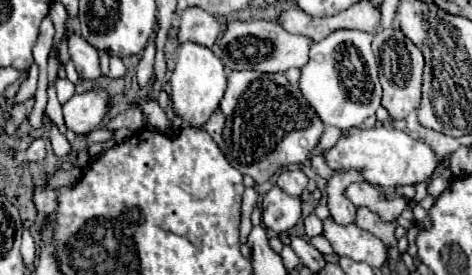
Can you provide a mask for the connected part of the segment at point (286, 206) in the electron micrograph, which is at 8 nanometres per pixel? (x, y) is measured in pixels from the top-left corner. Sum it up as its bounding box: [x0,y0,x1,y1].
[262,186,302,234]

